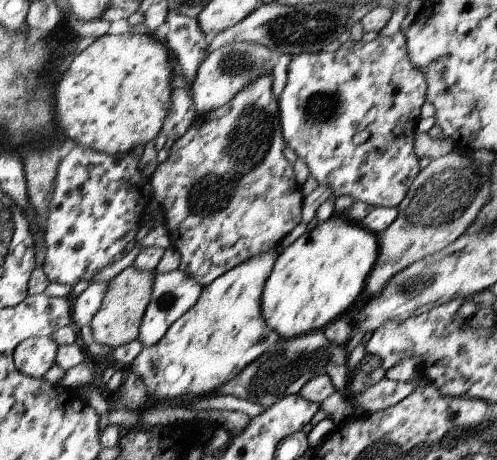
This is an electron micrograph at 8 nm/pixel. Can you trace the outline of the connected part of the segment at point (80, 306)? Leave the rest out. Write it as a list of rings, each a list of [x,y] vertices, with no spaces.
[[[90,282],[88,288],[76,298],[74,310],[72,310],[72,324],[81,330],[91,323],[92,318],[104,300],[104,294],[108,290],[108,282]]]

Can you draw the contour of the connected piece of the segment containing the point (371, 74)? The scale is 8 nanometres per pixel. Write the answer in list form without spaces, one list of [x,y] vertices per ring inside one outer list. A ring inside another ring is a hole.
[[[396,32],[392,36],[386,38],[377,37],[370,42],[358,42],[351,48],[339,48],[334,52],[319,53],[302,53],[292,56],[287,68],[287,84],[279,97],[279,107],[283,125],[283,137],[287,141],[287,146],[295,152],[297,158],[302,158],[309,168],[309,174],[318,182],[318,184],[326,184],[332,188],[334,196],[350,196],[356,201],[372,204],[374,207],[394,207],[400,206],[400,202],[404,200],[404,196],[408,194],[412,181],[418,173],[419,158],[414,153],[414,135],[417,125],[420,122],[420,109],[426,101],[427,82],[423,71],[416,70],[416,67],[408,60],[407,42],[404,32]],[[358,134],[366,134],[368,138],[360,144],[354,144],[356,140],[352,136]]]

